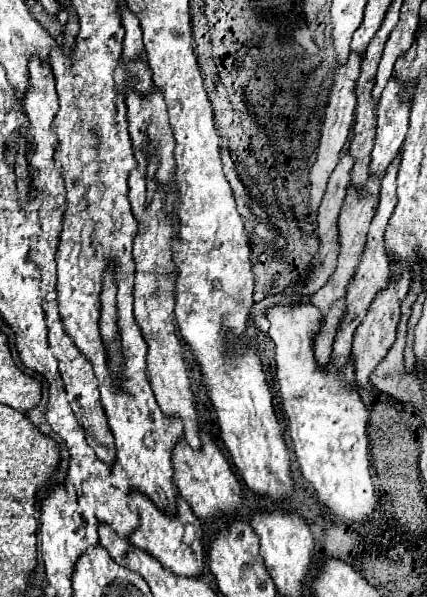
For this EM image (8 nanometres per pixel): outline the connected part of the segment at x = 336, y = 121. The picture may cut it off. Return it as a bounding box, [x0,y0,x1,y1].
[310,53,362,211]

